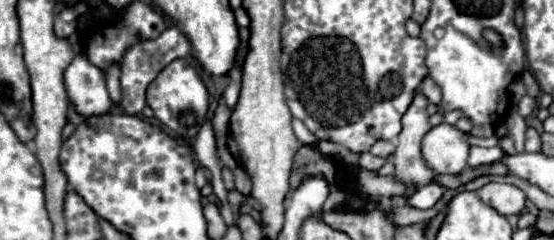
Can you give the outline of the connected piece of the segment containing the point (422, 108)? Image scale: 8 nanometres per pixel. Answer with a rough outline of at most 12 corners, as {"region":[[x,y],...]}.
{"region":[[415,89],[393,153],[395,177],[429,183],[435,171],[421,155],[431,129],[427,97]]}

